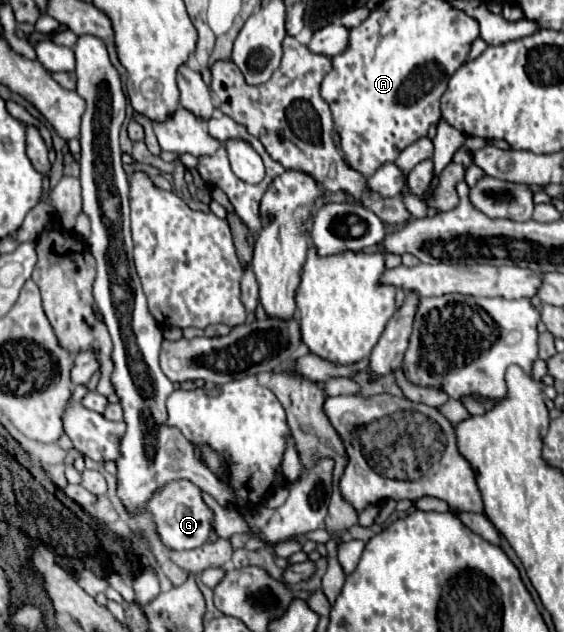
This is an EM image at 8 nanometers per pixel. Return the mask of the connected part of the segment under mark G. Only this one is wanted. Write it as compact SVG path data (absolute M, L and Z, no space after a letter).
M179 480L179 482L167 484L161 492L157 492L149 500L147 508L153 514L155 524L157 524L157 532L161 536L161 542L167 548L171 548L171 550L191 550L191 548L203 546L209 540L211 524L213 524L215 514L205 504L201 488L197 484L193 484L191 480Z

